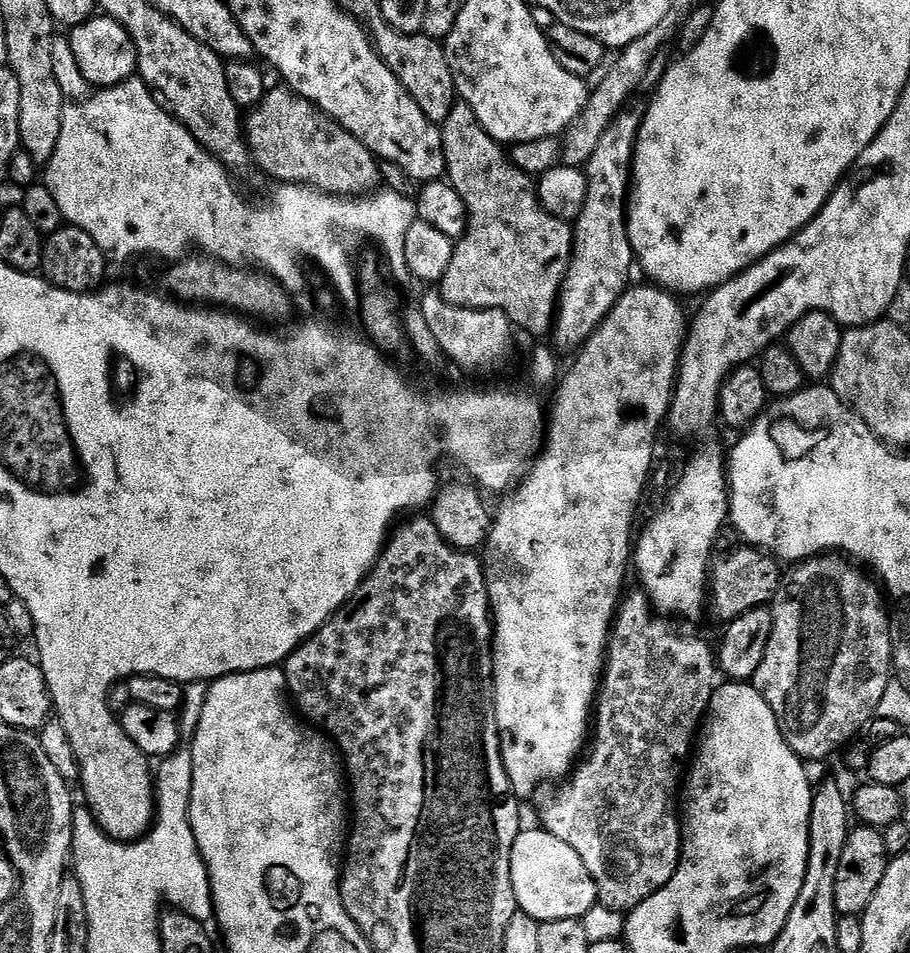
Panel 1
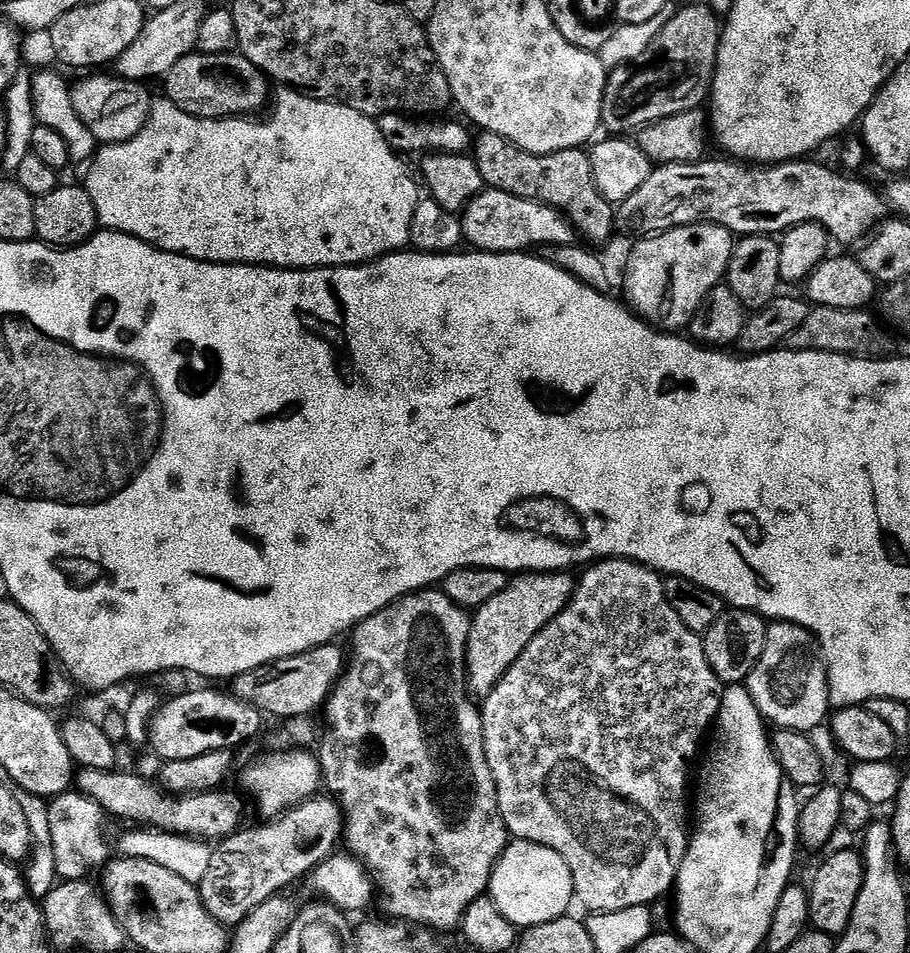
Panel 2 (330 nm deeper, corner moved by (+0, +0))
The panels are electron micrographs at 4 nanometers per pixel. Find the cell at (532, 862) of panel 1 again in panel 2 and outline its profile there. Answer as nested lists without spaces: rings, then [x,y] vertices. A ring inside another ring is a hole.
[[[513,839],[496,860],[492,867],[492,877],[488,883],[487,895],[498,906],[498,910],[507,920],[516,925],[517,929],[533,928],[546,922],[554,922],[560,916],[569,915],[571,904],[574,904],[572,890],[572,875],[570,866],[554,850],[550,850],[541,844],[535,844],[529,840]]]

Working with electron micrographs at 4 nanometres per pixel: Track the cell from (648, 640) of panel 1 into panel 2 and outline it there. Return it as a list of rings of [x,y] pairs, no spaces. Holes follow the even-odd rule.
[[[615,558],[593,563],[585,572],[588,573],[575,585],[567,608],[528,643],[524,653],[509,666],[491,694],[483,697],[480,717],[486,762],[496,783],[500,816],[509,833],[517,840],[529,840],[562,854],[566,866],[570,866],[575,899],[579,903],[581,900],[589,913],[616,912],[632,906],[652,906],[659,896],[673,891],[690,835],[688,763],[695,758],[704,731],[713,727],[720,712],[722,682],[714,670],[710,670],[701,637],[685,628],[678,614],[670,610],[664,597],[664,583],[657,573],[632,560]]]

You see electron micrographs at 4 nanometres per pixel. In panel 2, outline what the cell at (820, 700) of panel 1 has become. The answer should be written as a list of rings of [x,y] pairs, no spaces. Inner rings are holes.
[[[772,622],[767,625],[764,649],[752,667],[746,687],[760,715],[780,730],[811,733],[812,728],[823,723],[830,710],[828,677],[814,651],[814,637],[797,624]]]

